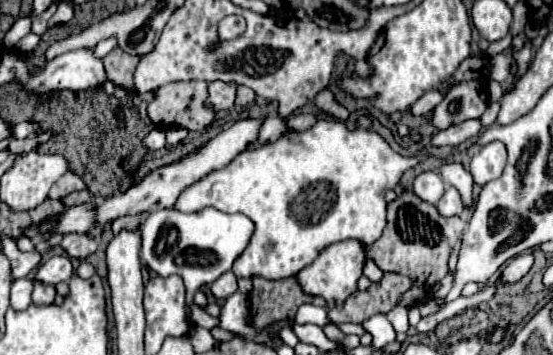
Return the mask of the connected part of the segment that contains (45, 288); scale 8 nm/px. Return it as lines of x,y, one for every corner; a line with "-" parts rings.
35,281
35,289
33,289
35,303
53,303
55,295
57,293
55,293
53,285
43,285
43,281

